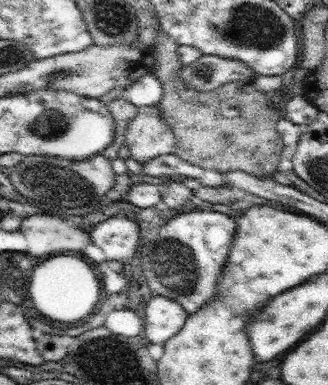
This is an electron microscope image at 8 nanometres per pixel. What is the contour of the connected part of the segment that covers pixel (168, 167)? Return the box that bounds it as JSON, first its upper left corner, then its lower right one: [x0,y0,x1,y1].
[141,154,204,178]

